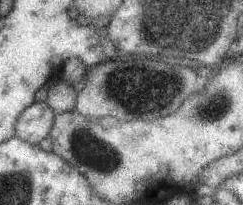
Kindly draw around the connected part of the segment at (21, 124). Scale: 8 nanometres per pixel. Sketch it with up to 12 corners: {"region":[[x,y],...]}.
{"region":[[35,103],[17,124],[17,137],[40,145],[51,136],[58,113]]}

